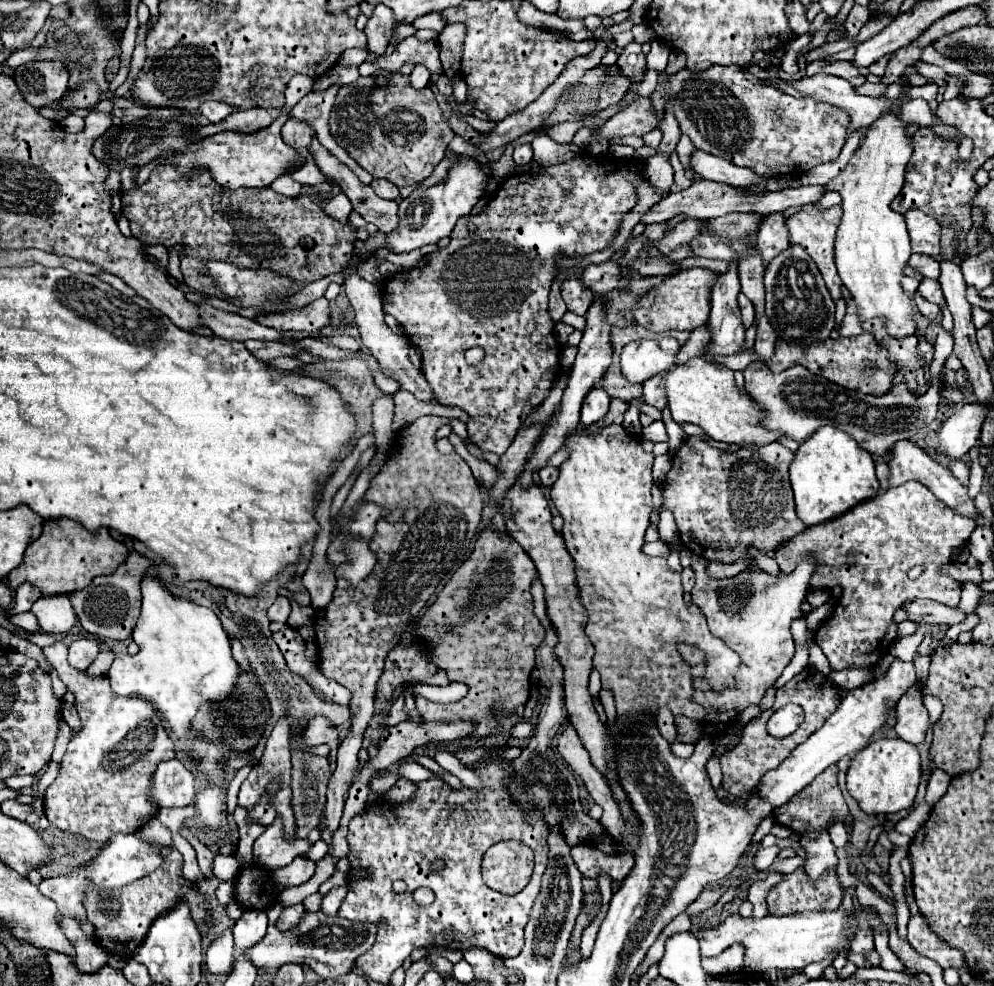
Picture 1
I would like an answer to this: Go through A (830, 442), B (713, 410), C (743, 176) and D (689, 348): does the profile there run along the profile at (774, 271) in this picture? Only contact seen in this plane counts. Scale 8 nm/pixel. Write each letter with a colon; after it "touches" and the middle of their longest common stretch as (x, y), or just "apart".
A: apart
B: apart
C: apart
D: apart

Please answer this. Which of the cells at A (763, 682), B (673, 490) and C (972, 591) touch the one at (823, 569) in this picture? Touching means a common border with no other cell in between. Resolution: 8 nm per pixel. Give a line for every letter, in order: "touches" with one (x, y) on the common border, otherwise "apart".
A: touches (798, 561)
B: touches (795, 535)
C: touches (960, 595)

